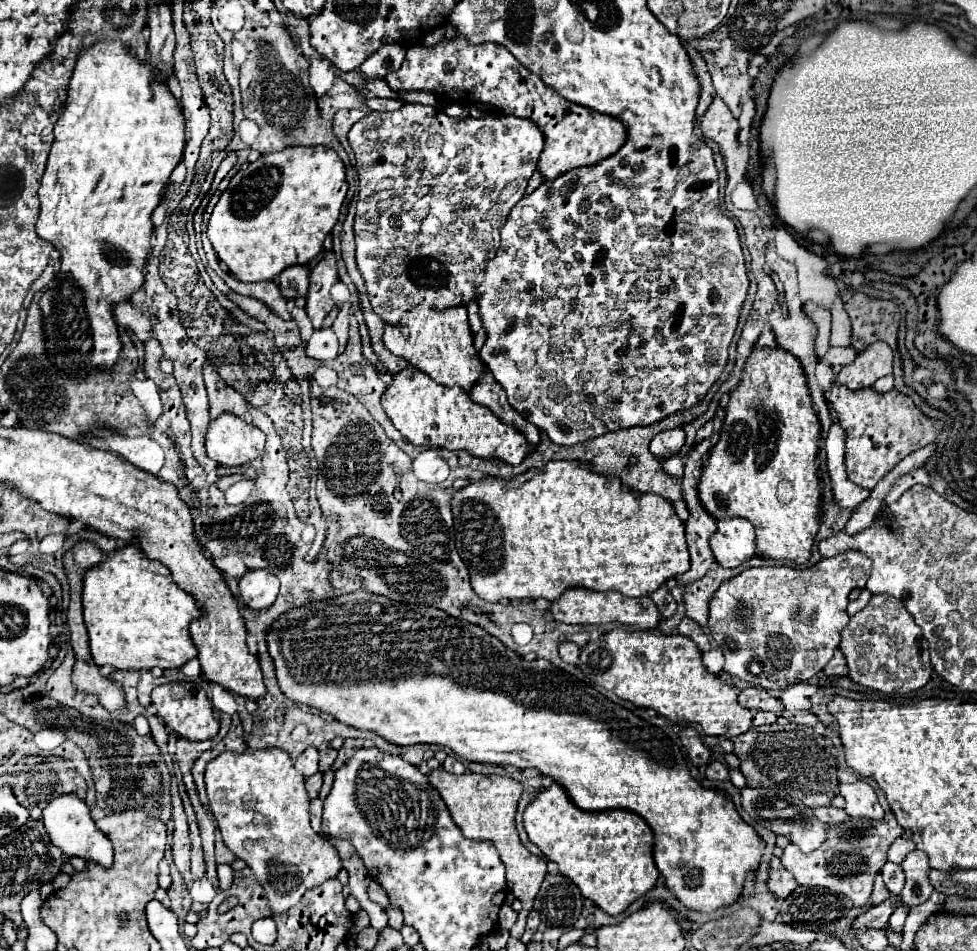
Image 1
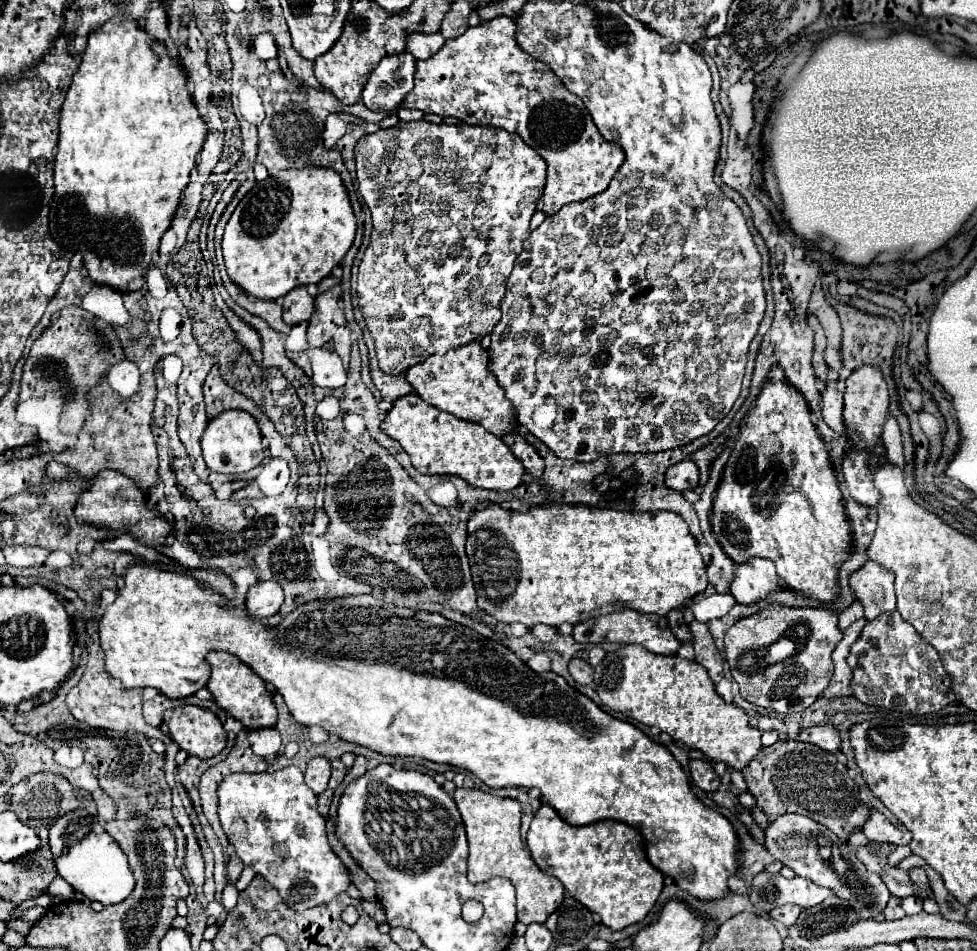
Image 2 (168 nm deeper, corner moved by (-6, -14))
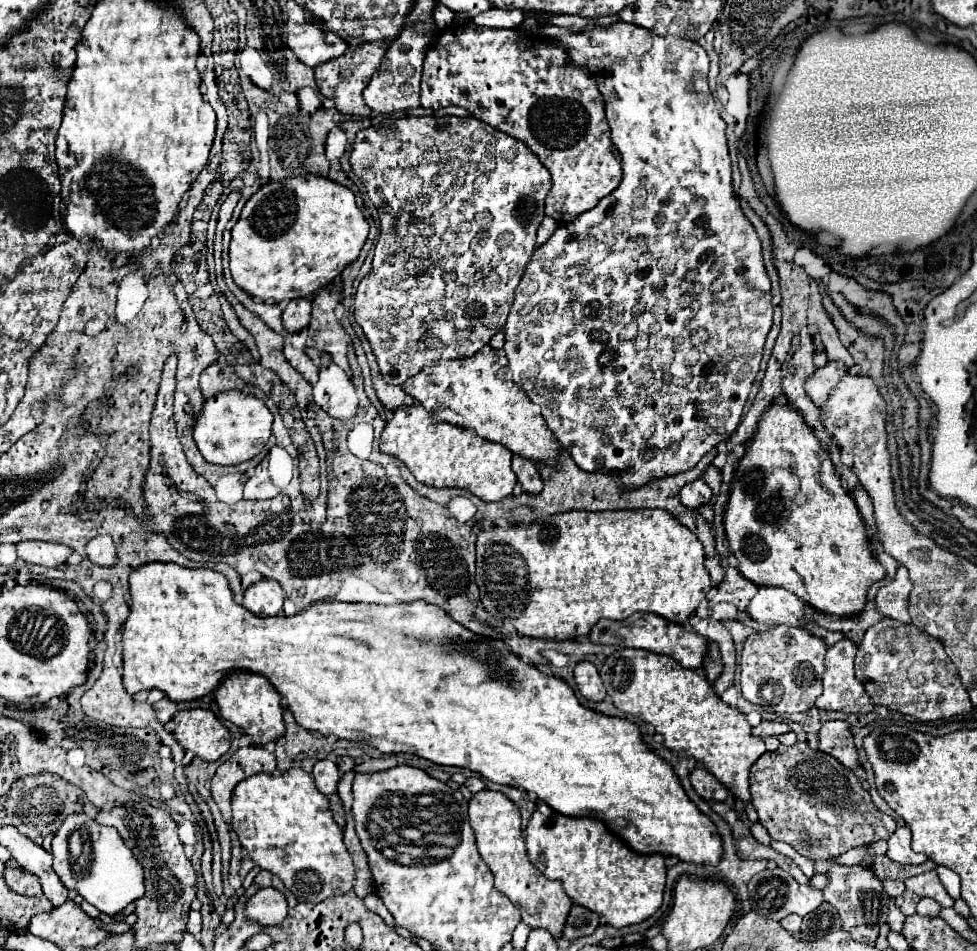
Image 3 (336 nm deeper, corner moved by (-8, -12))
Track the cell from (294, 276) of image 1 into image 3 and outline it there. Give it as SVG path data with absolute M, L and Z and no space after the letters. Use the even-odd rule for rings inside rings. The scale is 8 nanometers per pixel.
M295 298L283 310L283 326L287 332L303 330L311 320L311 300L309 298Z

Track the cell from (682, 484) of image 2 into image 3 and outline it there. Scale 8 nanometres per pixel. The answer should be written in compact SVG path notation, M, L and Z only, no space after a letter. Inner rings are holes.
M703 478L699 480L693 480L689 484L685 484L681 490L679 490L679 498L681 498L681 504L683 506L689 506L689 508L699 508L701 504L707 504L711 500L713 492L711 488L705 484Z

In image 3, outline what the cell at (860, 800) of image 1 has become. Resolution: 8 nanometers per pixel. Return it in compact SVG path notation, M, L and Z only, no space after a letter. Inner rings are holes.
M899 826L891 838L887 840L887 858L899 862L899 864L923 864L927 860L925 854L917 854L911 848L911 830L907 826Z

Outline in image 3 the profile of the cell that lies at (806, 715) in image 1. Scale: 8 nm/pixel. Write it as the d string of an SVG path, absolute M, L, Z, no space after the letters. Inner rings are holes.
M843 720L825 722L817 734L817 744L819 744L819 750L837 758L843 766L851 770L859 766L859 756L857 756L853 736L851 736L847 722Z

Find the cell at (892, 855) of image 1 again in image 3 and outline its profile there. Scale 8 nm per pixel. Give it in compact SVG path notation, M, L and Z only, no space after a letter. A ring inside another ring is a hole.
M933 870L905 880L905 886L907 886L907 890L915 892L917 896L929 896L929 898L937 900L941 906L953 906L953 898L945 892L945 888L941 886L941 882Z

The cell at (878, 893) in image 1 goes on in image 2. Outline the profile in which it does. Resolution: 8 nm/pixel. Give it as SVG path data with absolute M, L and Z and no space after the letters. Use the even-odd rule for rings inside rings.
M893 896L893 898L889 900L889 904L887 904L887 908L885 908L885 912L883 912L883 914L885 914L885 918L887 918L887 920L897 920L901 914L905 914L905 912L903 912L903 908L901 908L901 900Z

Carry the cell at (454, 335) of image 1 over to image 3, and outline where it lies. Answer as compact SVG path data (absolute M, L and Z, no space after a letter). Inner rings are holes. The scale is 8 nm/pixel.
M483 346L475 356L439 362L437 366L425 368L409 382L403 390L411 394L425 410L435 410L435 416L453 426L471 428L481 438L499 442L515 454L531 458L535 462L555 462L561 446L549 430L545 430L539 408L517 388L507 368L505 350Z

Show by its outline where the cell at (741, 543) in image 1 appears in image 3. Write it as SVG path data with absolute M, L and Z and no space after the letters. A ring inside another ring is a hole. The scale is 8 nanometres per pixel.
M761 586L755 598L749 602L747 612L761 624L801 626L799 620L805 614L805 604L781 586Z

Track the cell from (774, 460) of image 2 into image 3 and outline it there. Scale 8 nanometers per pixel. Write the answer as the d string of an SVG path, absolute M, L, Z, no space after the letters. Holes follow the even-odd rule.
M773 402L761 414L755 436L749 440L747 452L735 470L723 528L729 548L739 560L737 568L747 580L757 586L785 586L805 604L835 616L861 612L867 600L867 588L885 574L885 568L873 556L855 500L835 474L829 452L823 450L813 430L805 426L801 414L789 404Z

